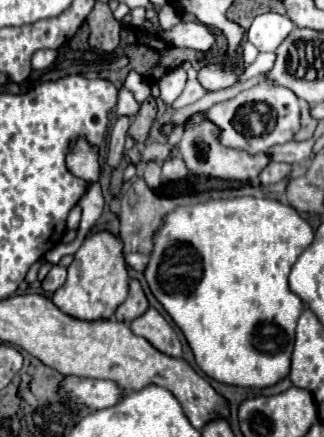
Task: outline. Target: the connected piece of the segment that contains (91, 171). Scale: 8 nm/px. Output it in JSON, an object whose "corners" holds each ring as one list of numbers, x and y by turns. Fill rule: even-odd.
{"corners":[[80,139,70,155,68,155,68,169,82,177,84,181,88,183,94,183,98,181,98,175,100,175,100,163,98,163,98,147,90,147,84,139]]}

